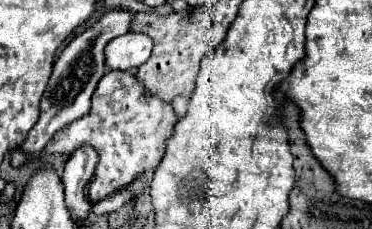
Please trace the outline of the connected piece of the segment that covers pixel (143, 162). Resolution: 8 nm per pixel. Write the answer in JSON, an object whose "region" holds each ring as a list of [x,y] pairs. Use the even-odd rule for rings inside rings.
{"region":[[[111,70],[97,84],[91,112],[59,130],[35,158],[55,152],[71,154],[77,146],[87,142],[95,146],[99,152],[99,164],[95,170],[95,180],[89,186],[89,200],[95,204],[115,190],[131,184],[137,174],[157,168],[165,154],[165,138],[173,130],[175,122],[177,114],[171,102],[151,96],[133,72]]]}

